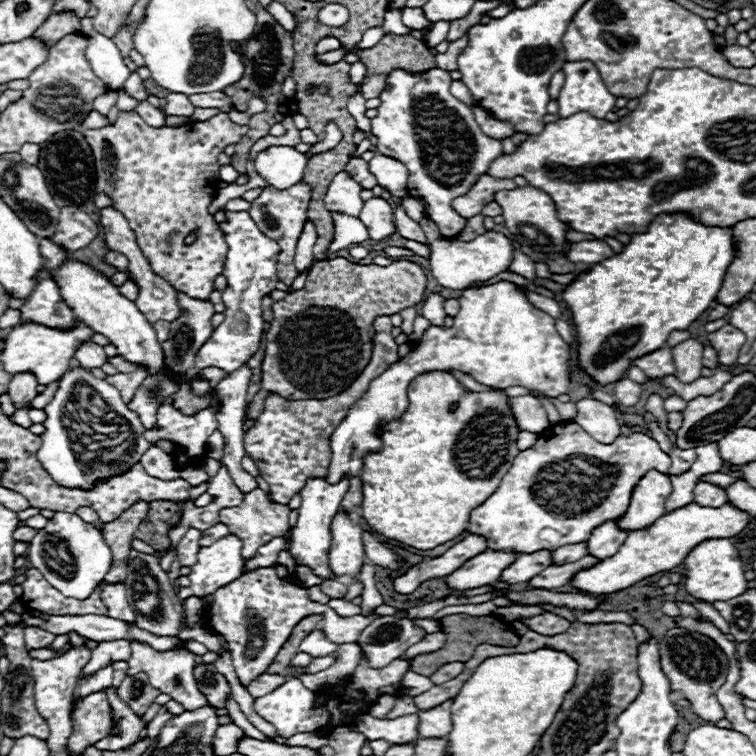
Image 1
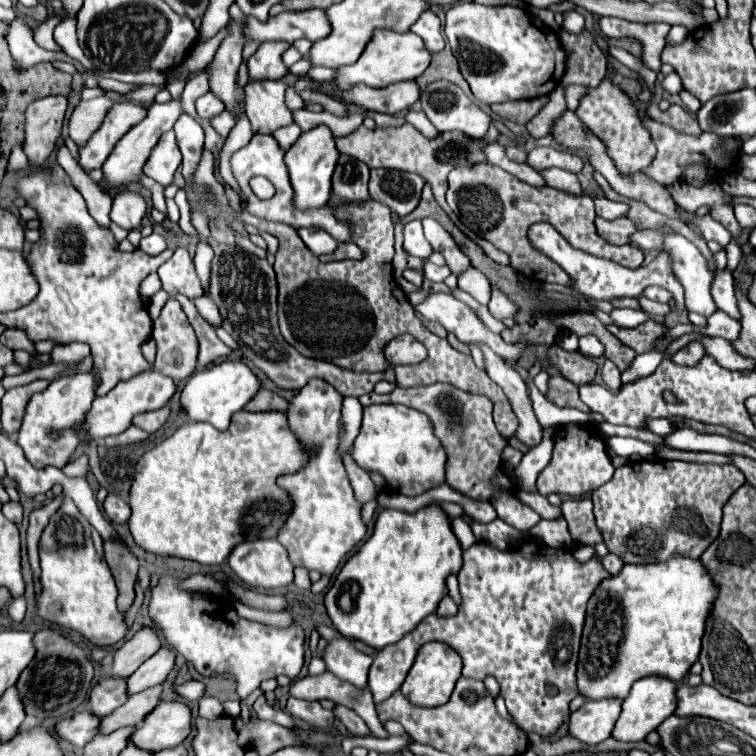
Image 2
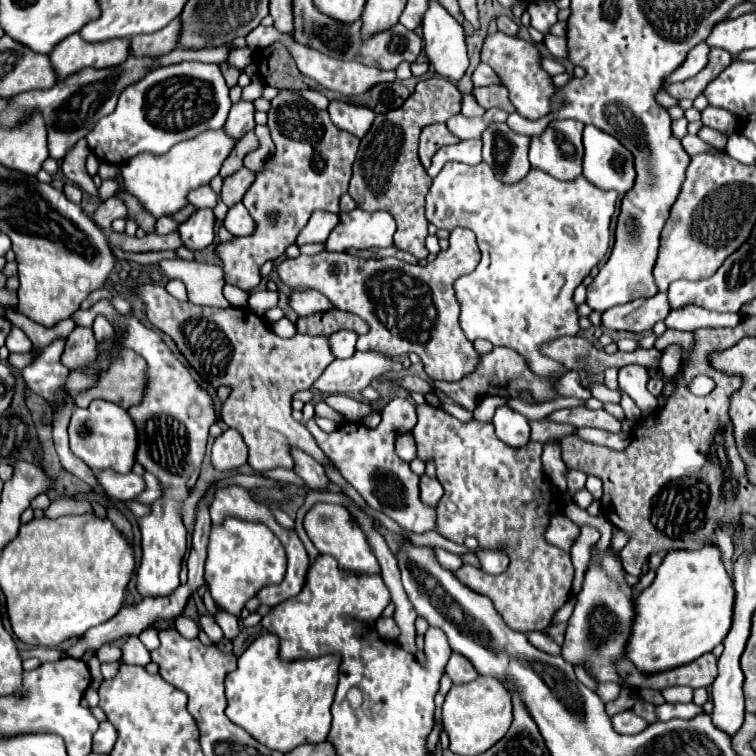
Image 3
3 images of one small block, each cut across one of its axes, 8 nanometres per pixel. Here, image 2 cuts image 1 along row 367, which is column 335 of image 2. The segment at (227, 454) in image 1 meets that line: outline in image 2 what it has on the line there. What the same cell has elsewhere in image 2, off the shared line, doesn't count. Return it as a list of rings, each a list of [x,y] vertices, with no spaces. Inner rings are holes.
[[[298,228],[298,234],[314,256],[332,254],[338,246],[336,240],[332,240],[332,236],[328,236],[328,232],[318,230],[318,228]]]

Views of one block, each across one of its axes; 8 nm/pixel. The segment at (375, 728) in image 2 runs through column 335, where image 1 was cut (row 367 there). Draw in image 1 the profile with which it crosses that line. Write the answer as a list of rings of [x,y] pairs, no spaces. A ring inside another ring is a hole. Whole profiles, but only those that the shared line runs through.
[[[686,340],[672,348],[672,358],[676,364],[676,377],[684,384],[689,384],[701,377],[702,370],[702,342],[700,340]]]

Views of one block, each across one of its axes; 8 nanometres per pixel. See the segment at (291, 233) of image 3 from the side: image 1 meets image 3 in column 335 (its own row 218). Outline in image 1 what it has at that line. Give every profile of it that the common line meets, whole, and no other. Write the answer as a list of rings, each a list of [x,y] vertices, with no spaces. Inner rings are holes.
[[[134,110],[118,112],[114,124],[82,132],[94,156],[96,192],[106,194],[112,200],[112,208],[122,212],[122,216],[128,220],[136,236],[136,242],[140,244],[140,250],[144,252],[152,270],[160,274],[164,280],[168,280],[176,290],[188,296],[208,300],[214,288],[214,278],[220,276],[224,270],[228,244],[224,240],[224,232],[214,222],[208,208],[214,194],[218,194],[222,182],[218,174],[218,154],[224,152],[226,146],[240,142],[242,136],[246,136],[246,132],[248,126],[234,124],[226,112],[220,112],[210,120],[190,122],[178,128],[152,128],[144,120],[140,120],[140,114],[136,114]],[[192,232],[196,232],[196,240],[192,244],[184,244],[184,238]]]

